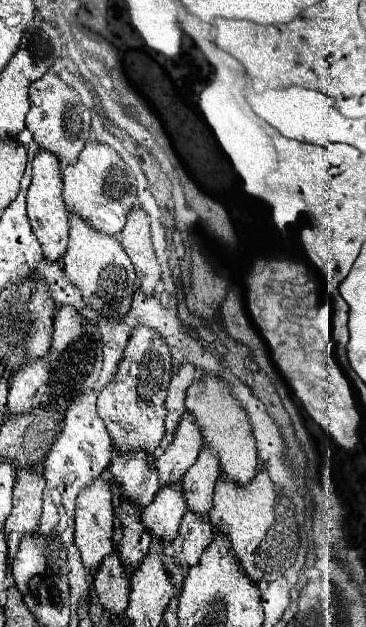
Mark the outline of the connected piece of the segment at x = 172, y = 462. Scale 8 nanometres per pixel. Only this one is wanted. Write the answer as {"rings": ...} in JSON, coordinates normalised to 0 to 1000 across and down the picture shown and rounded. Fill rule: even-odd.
{"rings":[[[505,656],[484,678],[473,707],[445,719],[434,732],[423,732],[440,774],[489,770],[505,751],[533,738],[549,713],[555,694],[544,694],[544,681],[533,681],[533,665]]]}

